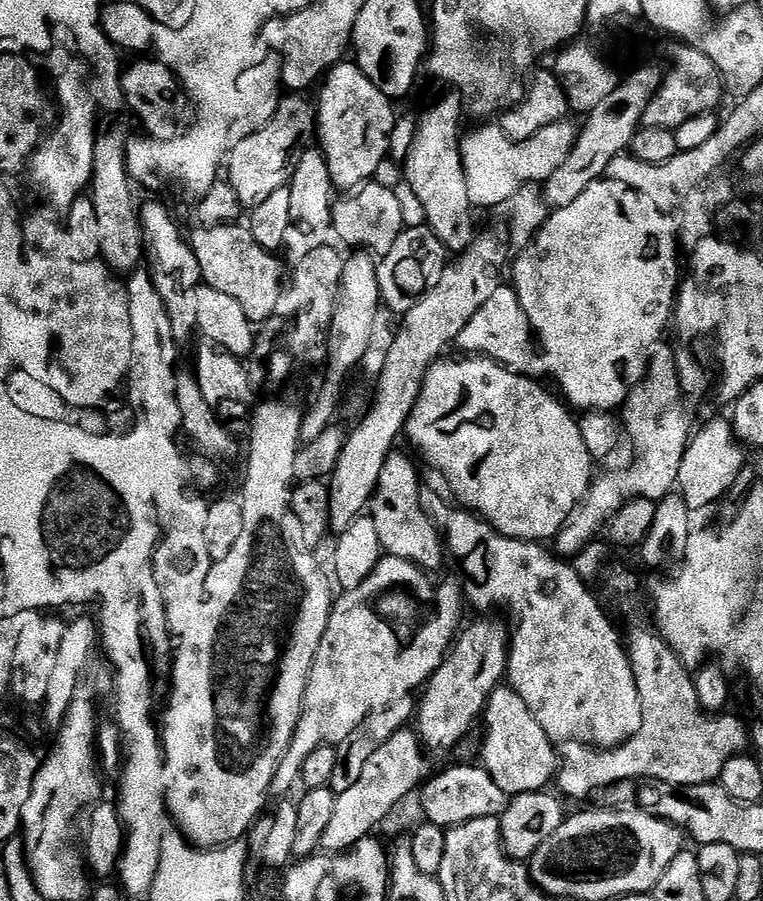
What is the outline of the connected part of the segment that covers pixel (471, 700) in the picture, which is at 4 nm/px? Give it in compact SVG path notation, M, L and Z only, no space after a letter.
M476 620L472 625L465 627L463 631L455 637L454 643L448 653L445 656L442 663L438 666L438 670L434 670L434 674L428 679L428 683L423 685L422 693L424 692L424 697L421 698L420 704L418 700L418 711L414 716L414 728L420 737L420 743L425 749L431 750L433 748L436 752L448 752L468 731L472 728L472 723L479 721L481 719L484 707L488 705L488 699L493 690L501 687L502 681L505 679L508 670L508 645L510 643L510 628L509 625L504 625L500 620Z

